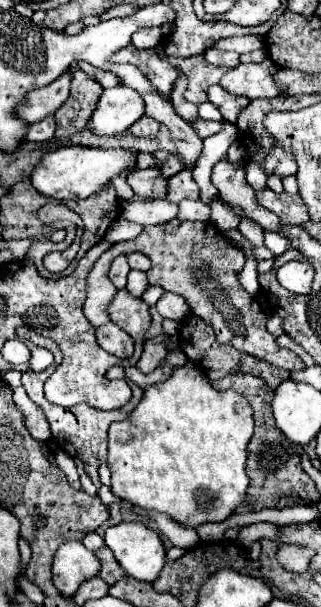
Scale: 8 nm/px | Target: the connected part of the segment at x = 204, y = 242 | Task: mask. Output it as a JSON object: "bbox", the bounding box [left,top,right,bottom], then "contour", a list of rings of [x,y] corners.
{"bbox":[83,218,305,372],"contour":[[[175,218],[165,224],[145,226],[135,240],[113,244],[107,252],[103,252],[87,276],[87,300],[83,306],[87,320],[95,328],[101,328],[109,322],[107,306],[111,304],[118,291],[107,276],[109,266],[117,256],[129,252],[141,252],[149,256],[151,260],[151,270],[147,272],[149,284],[155,286],[159,284],[163,290],[185,296],[187,304],[191,306],[191,312],[199,316],[203,322],[211,324],[221,344],[233,346],[239,352],[251,354],[273,366],[285,368],[287,372],[305,368],[305,364],[295,354],[277,348],[275,336],[269,334],[265,328],[267,316],[263,314],[259,302],[253,296],[249,296],[239,284],[239,272],[243,270],[245,254],[239,248],[235,248],[225,236],[221,236],[211,222],[191,222]]]}

